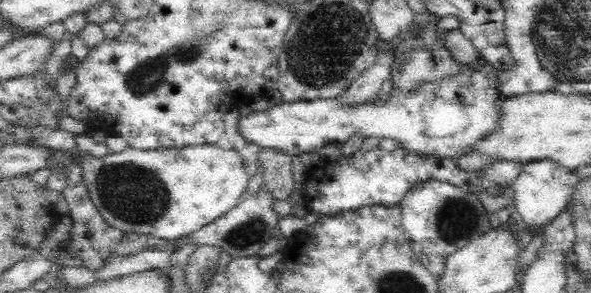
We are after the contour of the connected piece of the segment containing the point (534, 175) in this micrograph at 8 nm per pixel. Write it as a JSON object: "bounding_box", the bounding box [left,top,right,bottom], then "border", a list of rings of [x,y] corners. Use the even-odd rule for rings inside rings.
{"bounding_box":[512,159,573,226],"border":[[[549,159],[521,166],[513,177],[512,203],[523,221],[530,226],[544,226],[568,204],[573,193],[573,171]]]}

